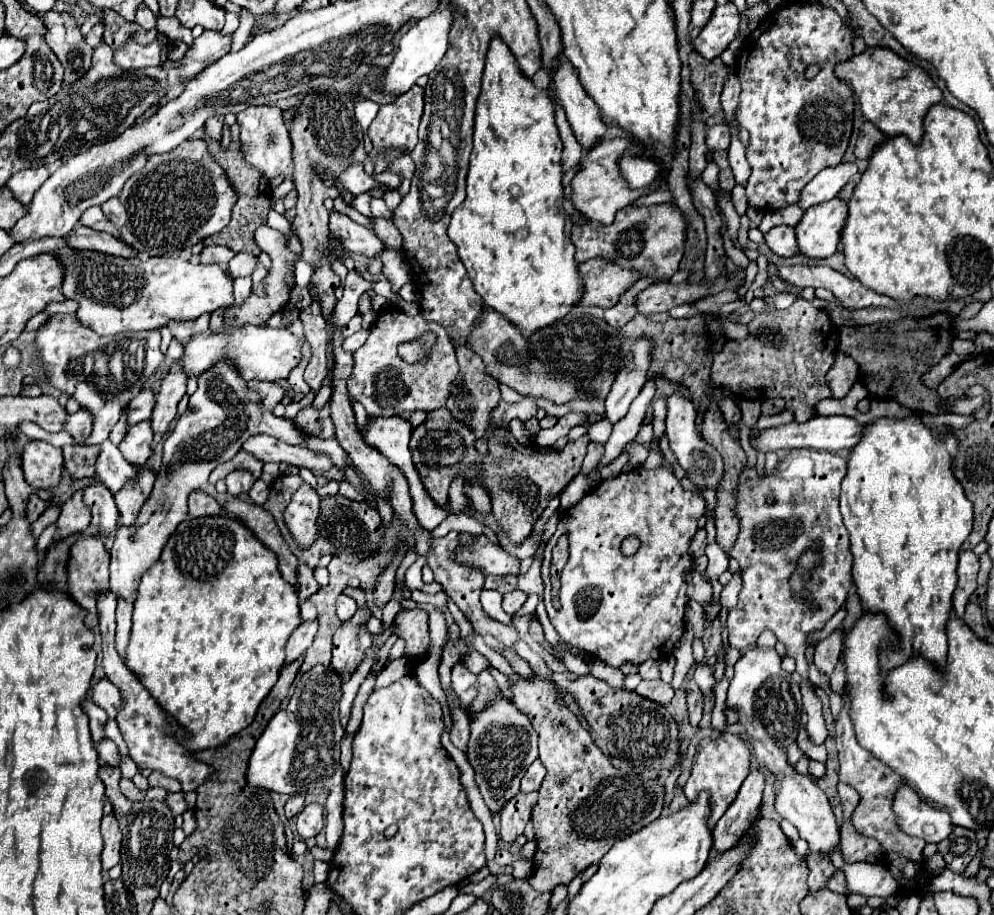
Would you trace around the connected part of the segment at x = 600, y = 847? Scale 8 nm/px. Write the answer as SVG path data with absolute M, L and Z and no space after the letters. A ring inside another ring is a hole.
M533 678L533 680L521 680L517 684L511 682L511 688L513 688L513 704L531 720L533 728L539 734L539 760L547 768L547 776L539 788L539 800L531 814L531 822L535 828L535 840L537 840L537 852L533 856L535 872L533 872L529 884L537 892L553 892L555 886L559 886L559 884L569 886L569 882L577 874L585 872L591 864L597 864L617 840L641 830L643 826L647 826L649 822L659 818L663 804L665 804L665 790L657 778L643 780L635 772L625 774L619 768L615 768L611 764L611 758L605 756L593 744L589 732L581 726L577 716L567 708L565 700L557 698L557 694L551 690L551 686L547 682ZM601 798L611 798L609 804L611 804L611 808L613 808L613 804L617 804L617 814L601 814Z

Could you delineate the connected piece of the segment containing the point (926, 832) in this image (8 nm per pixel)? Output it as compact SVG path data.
M901 786L895 794L893 812L897 814L899 826L905 834L923 838L925 842L939 844L953 830L949 814L929 808L909 786Z

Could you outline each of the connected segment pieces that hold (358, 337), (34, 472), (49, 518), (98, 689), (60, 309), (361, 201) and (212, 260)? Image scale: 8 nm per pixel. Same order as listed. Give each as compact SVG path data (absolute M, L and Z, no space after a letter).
M359 330L357 334L353 334L353 336L345 338L345 342L343 342L343 348L345 348L345 350L349 350L349 352L355 352L357 348L361 348L361 346L365 344L367 336L369 336L369 332L367 332L367 330Z
M31 440L25 444L21 460L25 480L35 490L51 490L61 482L63 474L61 448L55 448L49 442Z
M50 505L43 514L31 524L33 536L38 539L42 531L49 525L55 523L60 515L61 507Z
M107 678L99 680L93 686L91 698L97 706L101 706L109 714L109 718L117 716L117 712L121 708L121 694L119 694L119 688L115 684L111 684L111 680L107 680Z
M65 300L61 304L49 304L49 308L45 308L47 314L69 314L69 312L77 312L77 300Z
M368 193L354 196L353 207L361 214L367 216L371 220L374 220L370 209L370 195Z
M205 246L199 260L201 260L201 264L219 264L227 272L229 262L231 262L233 256L235 254L225 246Z

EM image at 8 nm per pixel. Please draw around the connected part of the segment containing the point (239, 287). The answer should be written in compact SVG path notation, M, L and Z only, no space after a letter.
M251 277L237 278L233 281L233 305L239 306L249 297L252 291Z

